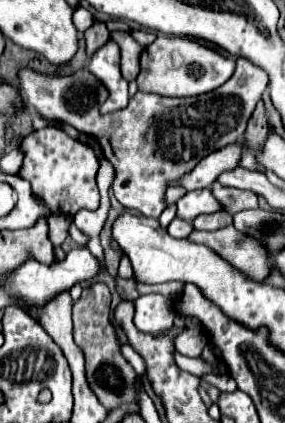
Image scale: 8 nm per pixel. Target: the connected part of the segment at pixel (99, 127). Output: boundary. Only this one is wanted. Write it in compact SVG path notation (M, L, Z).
M237 58L235 74L213 92L193 98L163 98L137 92L129 98L127 108L113 114L101 114L99 108L109 92L87 68L71 76L47 76L31 68L23 68L17 74L29 106L33 106L43 118L71 124L99 142L103 156L115 168L115 180L111 184L115 198L125 208L139 210L147 218L159 218L167 208L165 190L169 182L183 178L201 158L205 158L205 154L233 144L243 136L253 108L269 84L265 70L247 58Z

